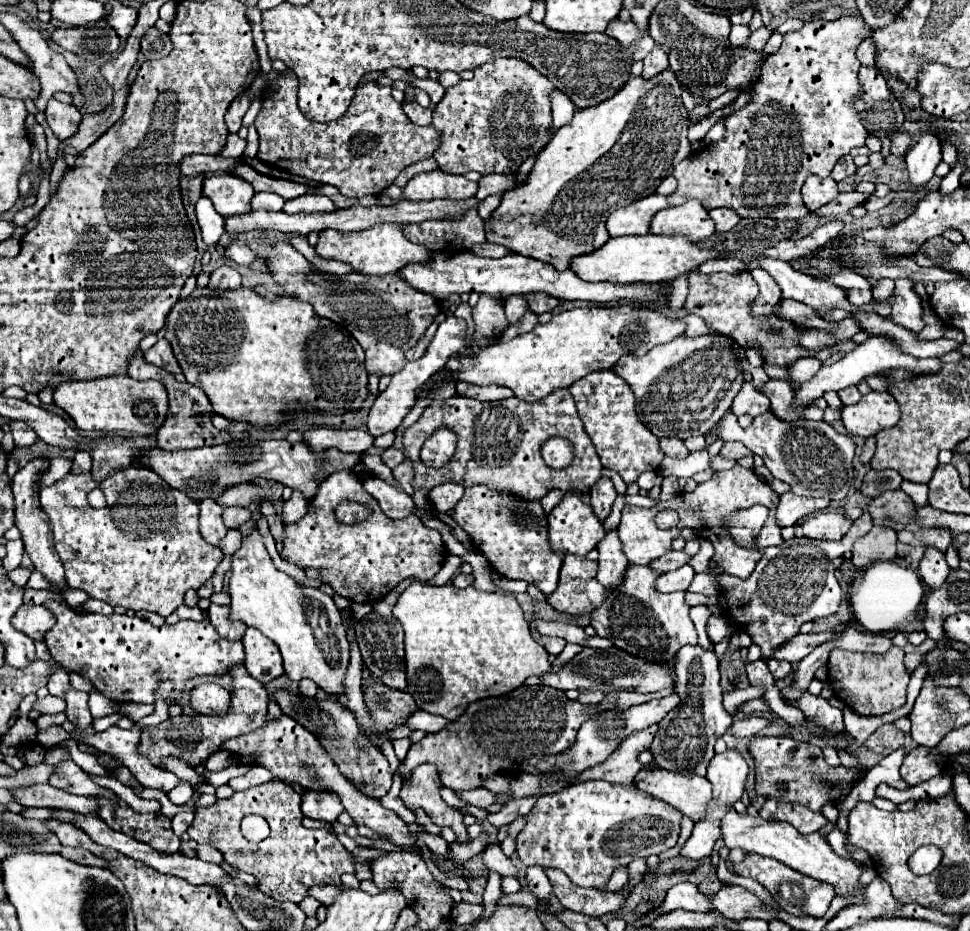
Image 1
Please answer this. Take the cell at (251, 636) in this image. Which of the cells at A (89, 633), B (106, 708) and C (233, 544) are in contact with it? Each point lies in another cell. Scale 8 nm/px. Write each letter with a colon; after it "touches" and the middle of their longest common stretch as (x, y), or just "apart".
A: touches (244, 650)
B: apart
C: apart

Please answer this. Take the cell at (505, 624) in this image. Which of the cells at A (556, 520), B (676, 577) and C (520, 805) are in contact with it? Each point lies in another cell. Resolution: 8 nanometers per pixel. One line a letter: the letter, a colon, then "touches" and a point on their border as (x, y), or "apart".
A: apart
B: apart
C: apart

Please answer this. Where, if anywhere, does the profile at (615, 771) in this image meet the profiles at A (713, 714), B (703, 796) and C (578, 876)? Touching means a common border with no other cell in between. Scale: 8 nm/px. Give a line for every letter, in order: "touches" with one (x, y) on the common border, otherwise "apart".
A: touches (654, 736)
B: touches (636, 774)
C: touches (603, 780)

